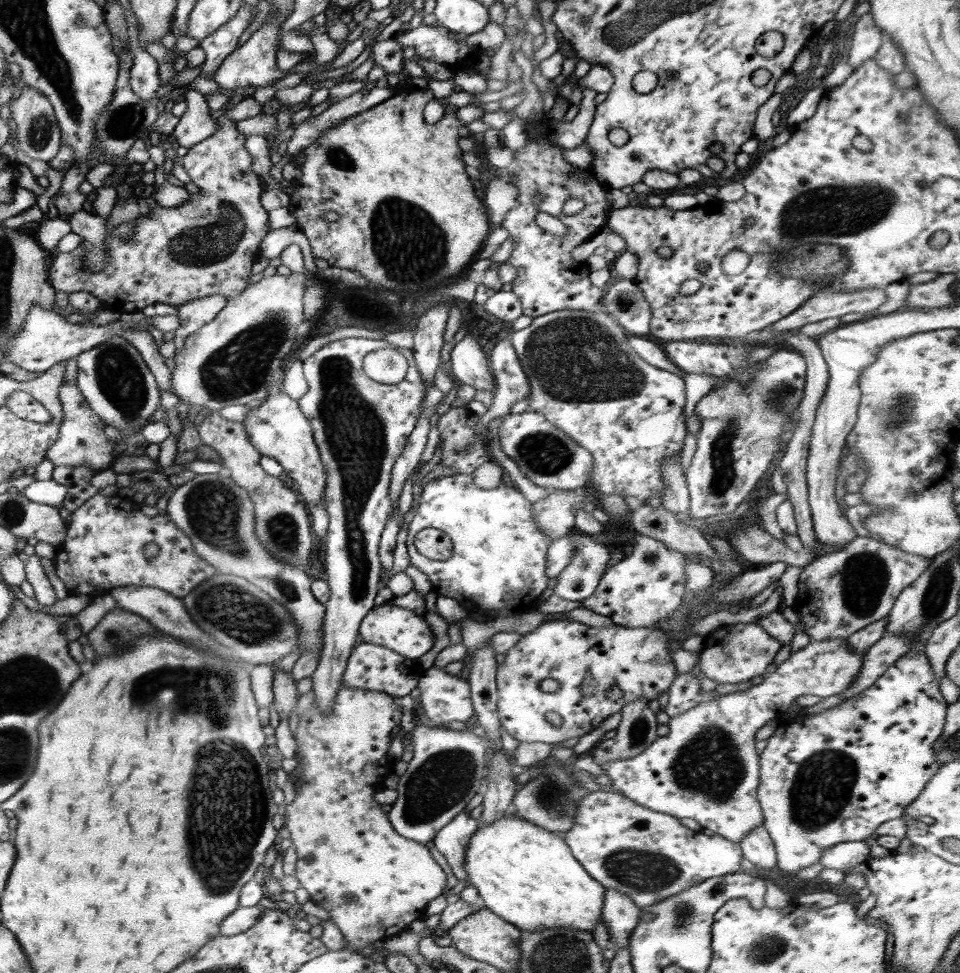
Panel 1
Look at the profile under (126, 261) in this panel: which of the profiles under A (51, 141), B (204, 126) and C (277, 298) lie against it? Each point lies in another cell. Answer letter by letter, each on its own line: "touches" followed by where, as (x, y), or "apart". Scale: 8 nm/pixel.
A: apart
B: touches (206, 137)
C: touches (238, 293)

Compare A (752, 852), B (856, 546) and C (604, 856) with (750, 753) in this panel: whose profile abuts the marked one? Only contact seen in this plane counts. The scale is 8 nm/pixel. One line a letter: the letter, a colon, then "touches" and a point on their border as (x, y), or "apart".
A: touches (750, 831)
B: touches (828, 637)
C: touches (645, 806)

